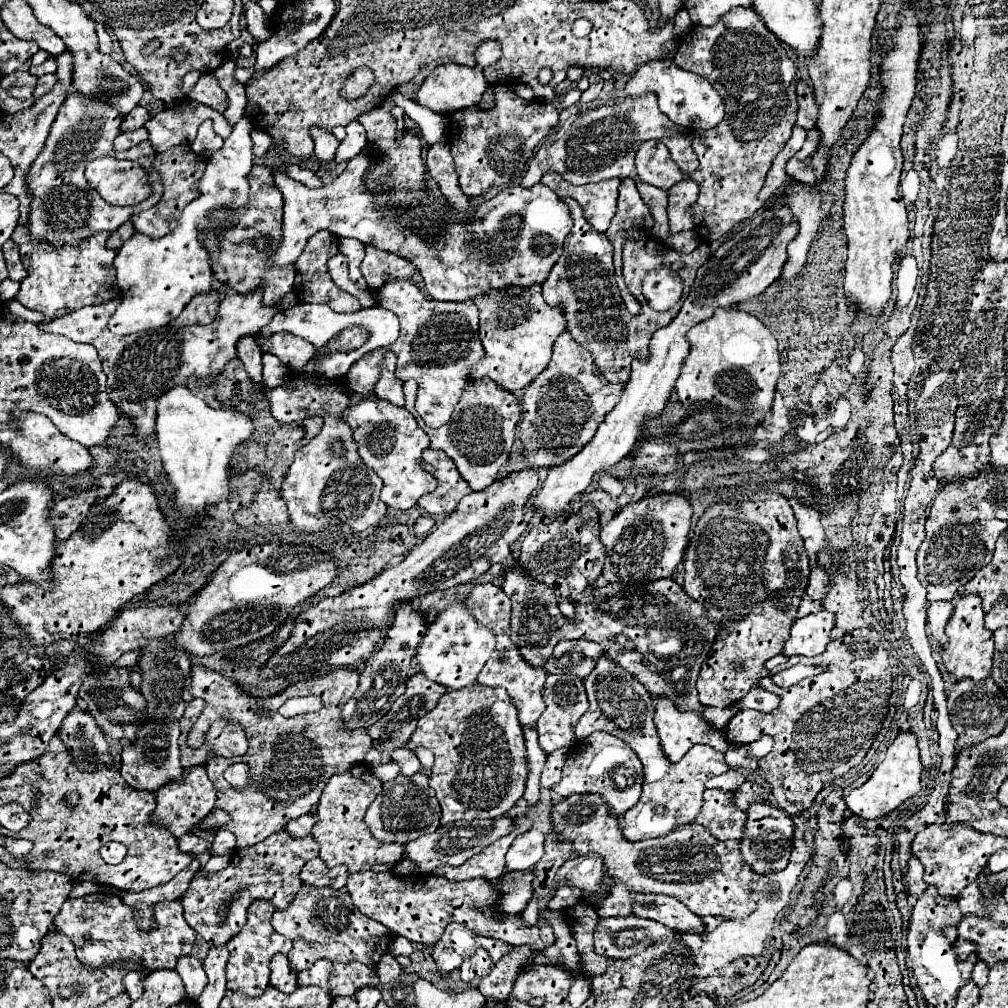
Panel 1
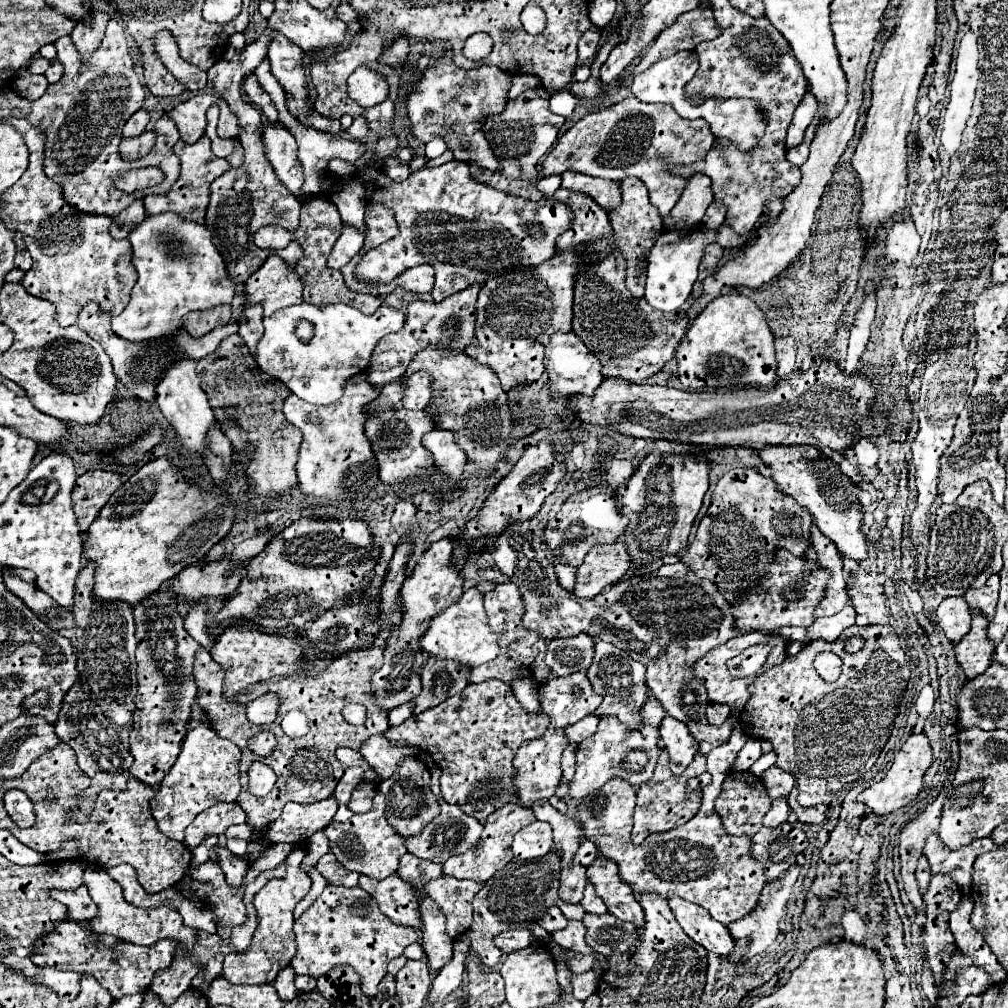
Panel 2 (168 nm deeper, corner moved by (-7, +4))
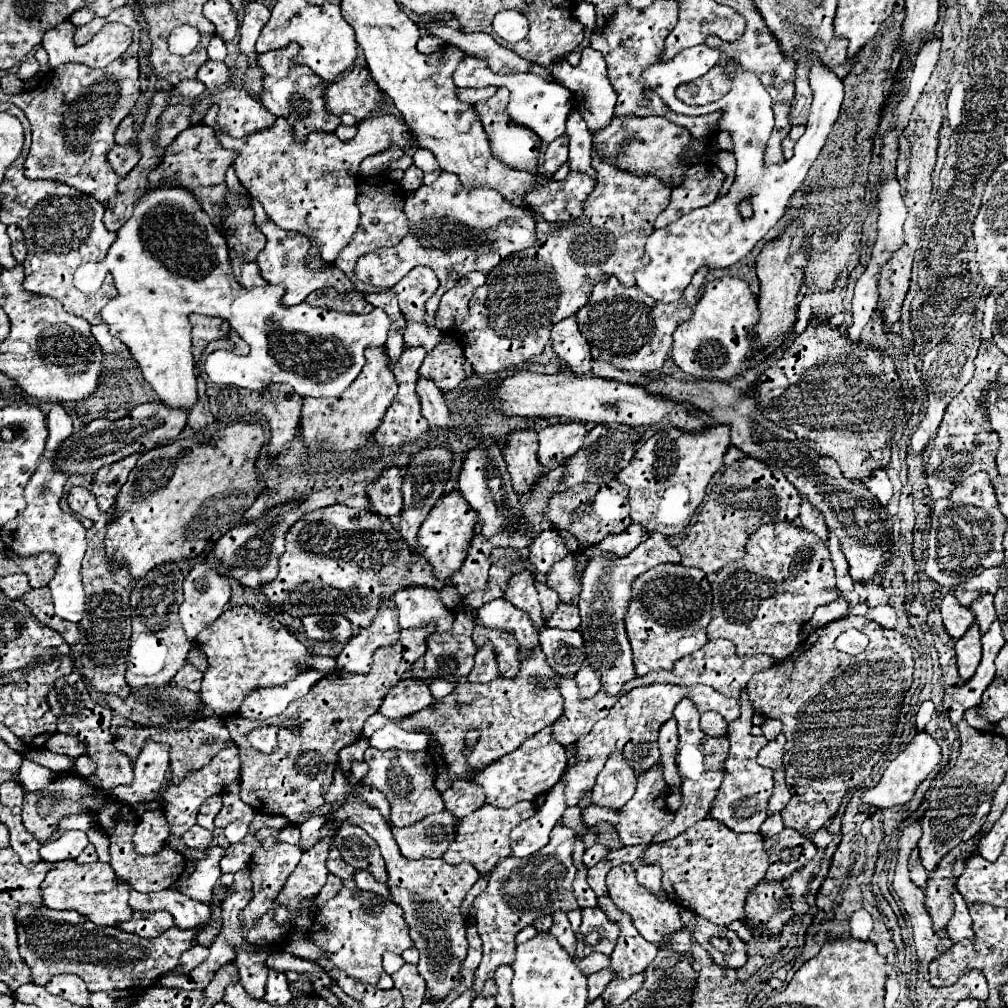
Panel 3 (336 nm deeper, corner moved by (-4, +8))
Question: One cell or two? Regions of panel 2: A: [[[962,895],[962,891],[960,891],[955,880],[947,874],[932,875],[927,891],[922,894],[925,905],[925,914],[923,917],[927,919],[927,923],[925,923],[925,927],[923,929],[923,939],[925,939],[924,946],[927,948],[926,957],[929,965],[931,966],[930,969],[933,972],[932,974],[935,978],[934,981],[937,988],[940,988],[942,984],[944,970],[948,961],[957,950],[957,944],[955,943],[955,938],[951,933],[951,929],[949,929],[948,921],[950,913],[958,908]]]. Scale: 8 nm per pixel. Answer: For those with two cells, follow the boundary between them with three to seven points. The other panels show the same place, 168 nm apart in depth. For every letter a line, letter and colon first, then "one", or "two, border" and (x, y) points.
A: one

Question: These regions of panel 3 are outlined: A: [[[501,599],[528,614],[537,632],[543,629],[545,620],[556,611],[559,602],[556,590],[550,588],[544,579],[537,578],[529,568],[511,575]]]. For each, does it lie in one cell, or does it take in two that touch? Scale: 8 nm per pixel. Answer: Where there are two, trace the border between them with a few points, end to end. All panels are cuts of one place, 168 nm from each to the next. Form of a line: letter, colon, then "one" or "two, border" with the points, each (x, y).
A: two, border (537, 578), (534, 581), (534, 588), (538, 596), (540, 616), (544, 620)

